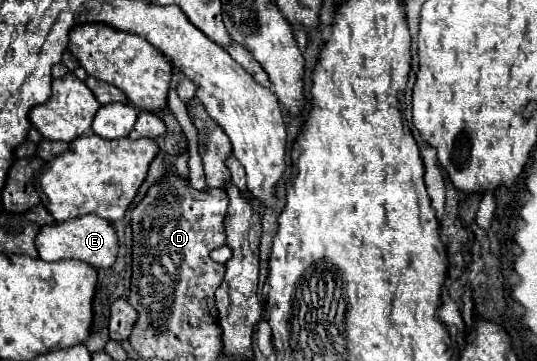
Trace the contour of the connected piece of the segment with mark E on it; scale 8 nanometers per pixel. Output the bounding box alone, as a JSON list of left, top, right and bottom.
[36,215,118,269]

